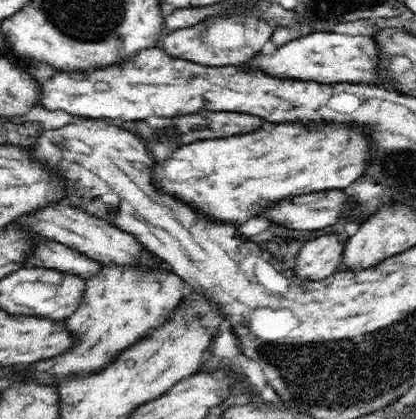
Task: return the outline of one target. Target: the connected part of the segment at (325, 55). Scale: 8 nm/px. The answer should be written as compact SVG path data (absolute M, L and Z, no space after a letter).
M311 33L303 39L285 43L275 51L273 57L259 57L251 61L253 69L263 69L275 77L317 81L319 83L337 83L337 81L379 81L377 79L379 51L371 37L365 35L341 35L341 33Z

